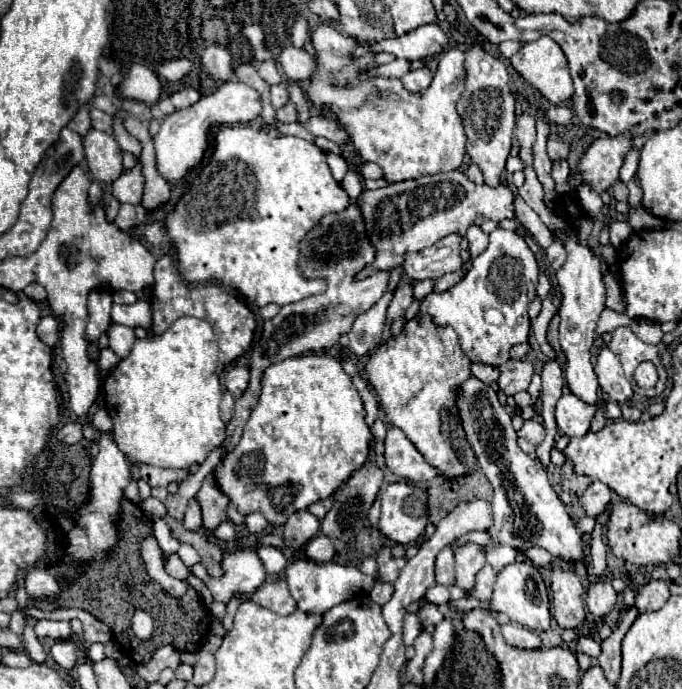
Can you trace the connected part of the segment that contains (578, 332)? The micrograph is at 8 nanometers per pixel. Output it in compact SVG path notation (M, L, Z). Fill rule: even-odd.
M570 226L566 232L556 232L556 238L564 238L564 248L568 252L566 264L556 272L556 280L562 292L562 306L560 306L560 346L566 354L566 384L574 396L582 402L594 406L598 402L598 378L594 366L590 362L590 348L596 340L596 322L600 312L604 310L604 296L606 288L602 284L602 264L600 258L588 248L580 246L574 228Z

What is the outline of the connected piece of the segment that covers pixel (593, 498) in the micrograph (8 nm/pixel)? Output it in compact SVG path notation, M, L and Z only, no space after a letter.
M592 482L582 496L582 506L584 506L586 514L596 518L598 514L602 514L606 510L608 504L610 504L610 488L602 482Z

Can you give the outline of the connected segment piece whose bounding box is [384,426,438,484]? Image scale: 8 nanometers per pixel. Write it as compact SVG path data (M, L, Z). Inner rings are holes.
M390 426L386 440L384 440L384 458L386 458L386 466L402 478L408 478L410 482L418 484L418 482L426 482L432 480L438 470L432 468L430 464L426 464L426 460L422 458L422 454L416 450L416 446L404 436L404 432L400 428Z

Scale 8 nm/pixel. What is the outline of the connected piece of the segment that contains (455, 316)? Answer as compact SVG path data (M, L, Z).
M494 230L488 248L472 260L472 268L450 290L428 294L416 318L430 316L438 326L452 326L470 362L500 366L510 360L510 348L528 340L528 306L536 298L538 262L526 240L510 230Z

